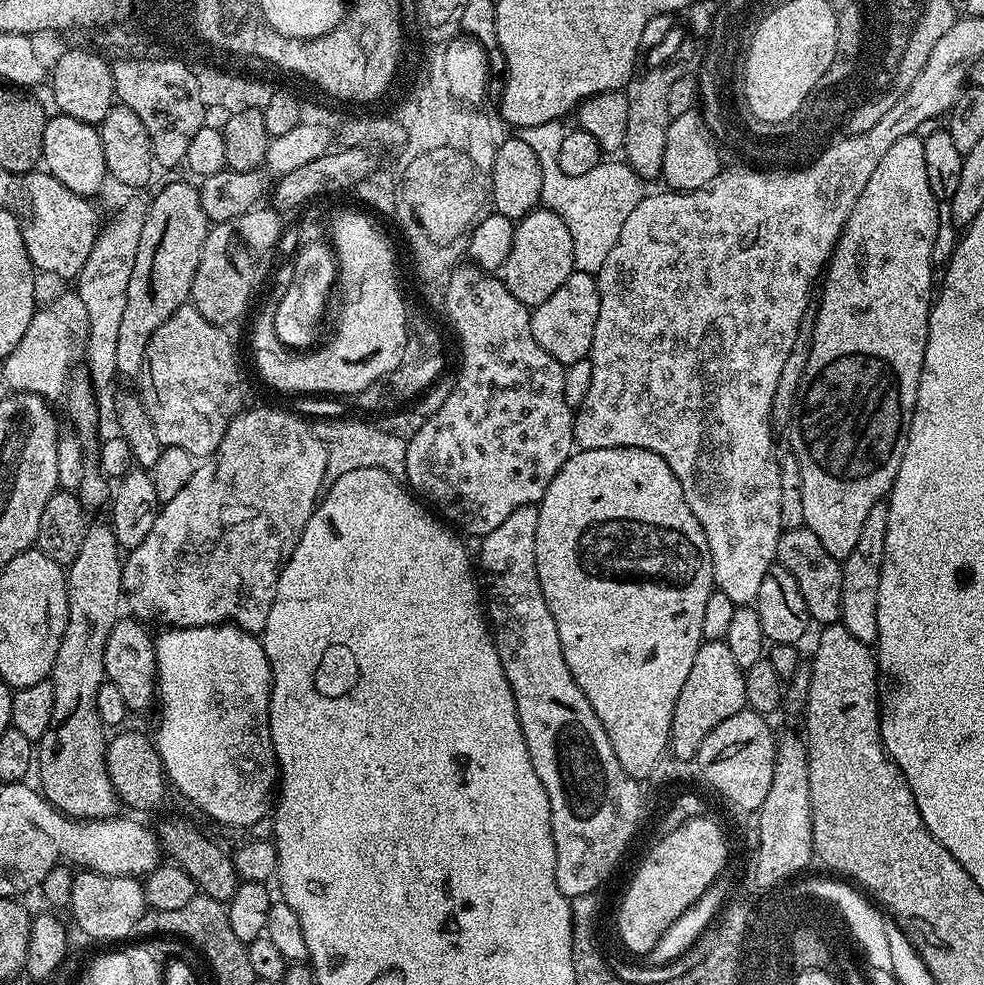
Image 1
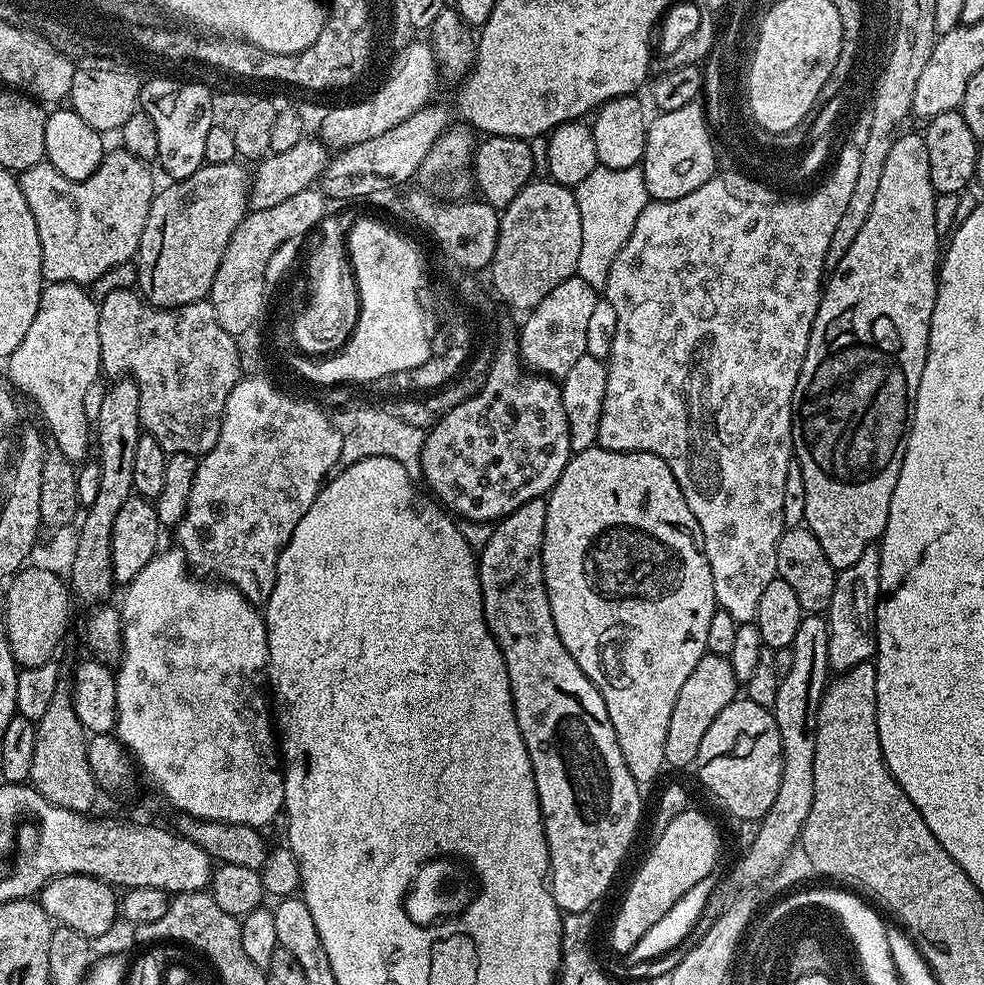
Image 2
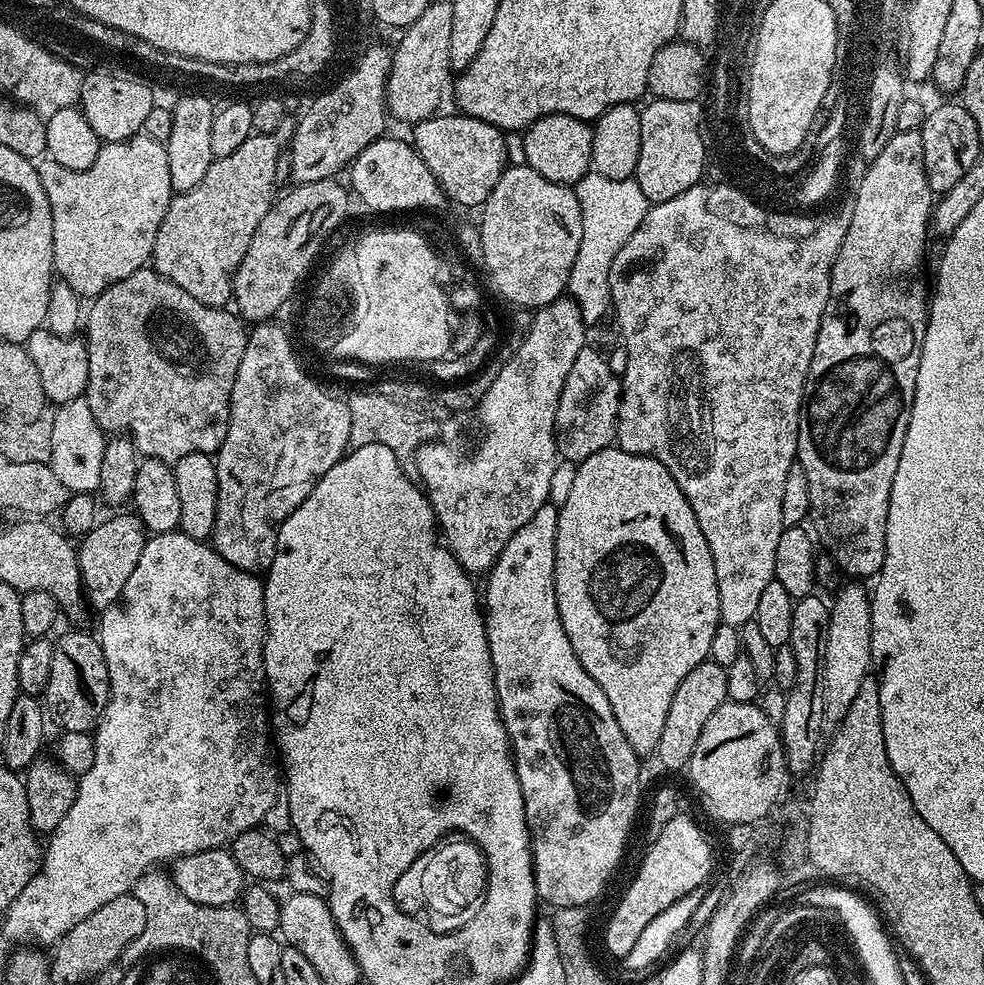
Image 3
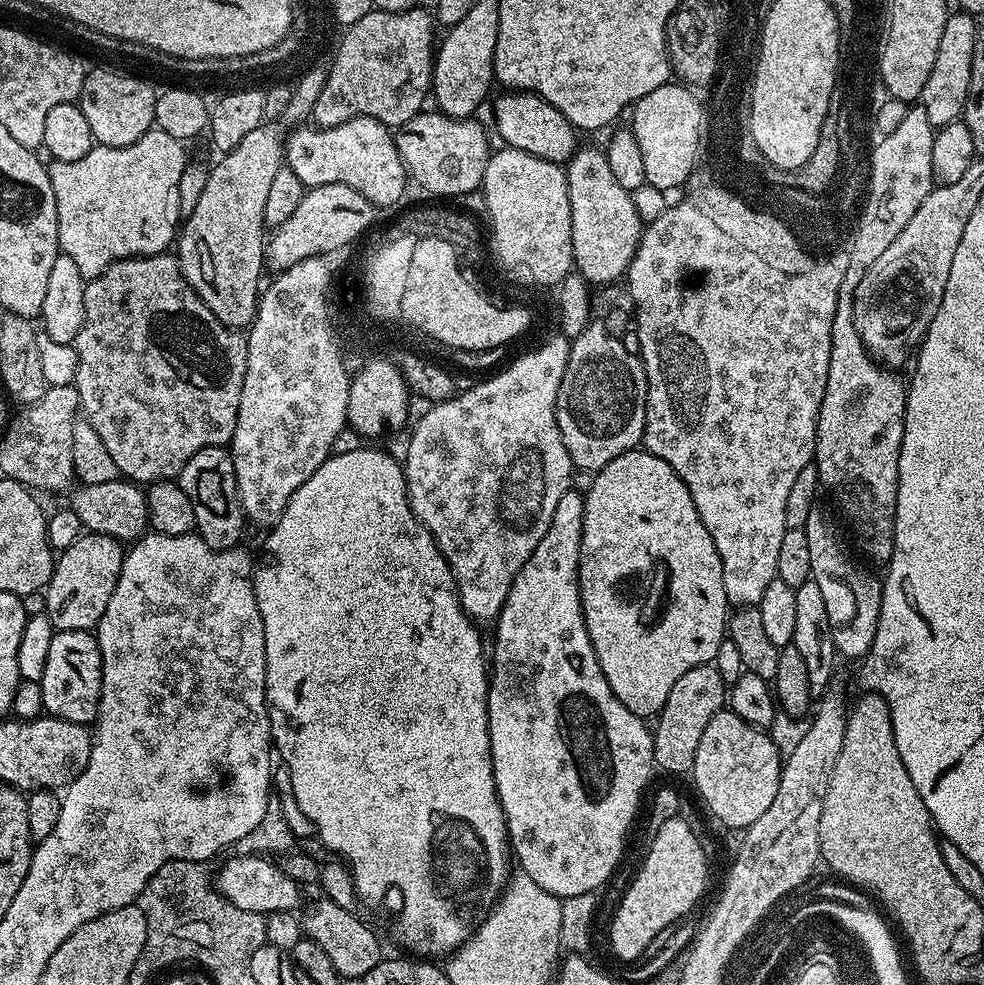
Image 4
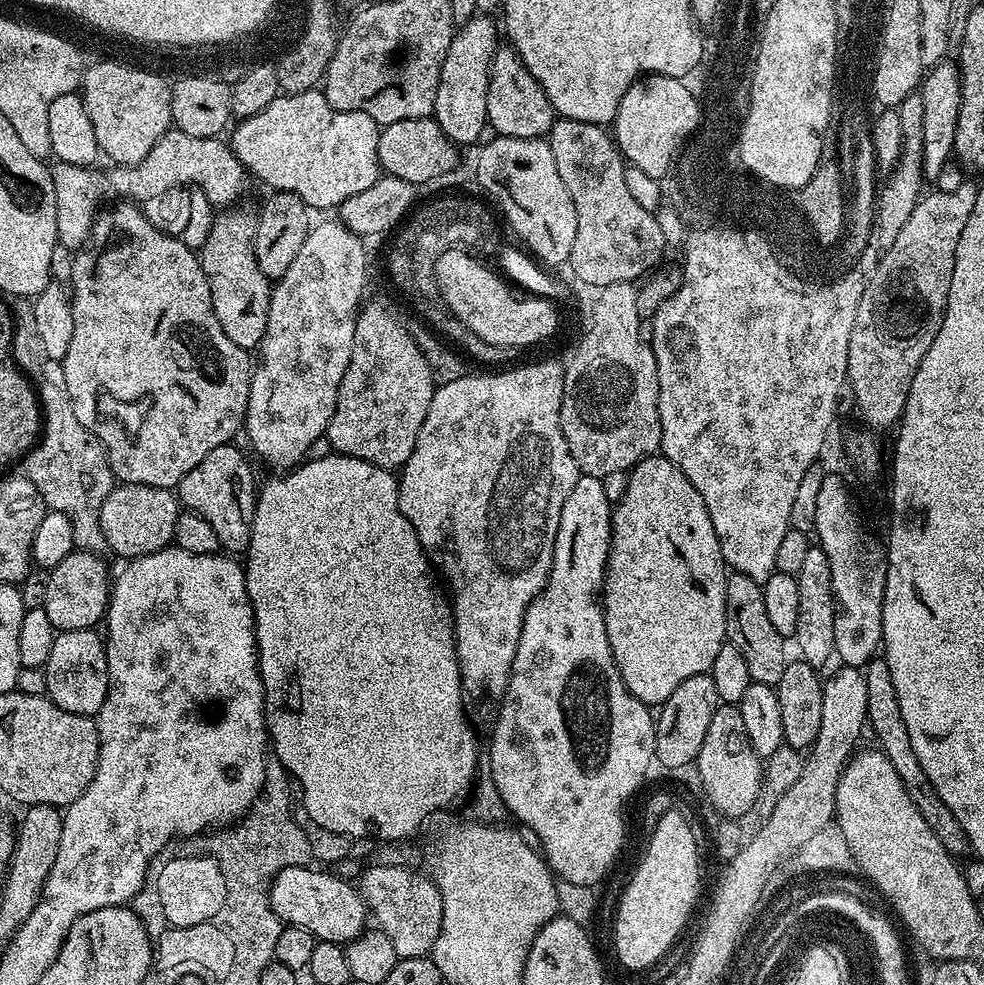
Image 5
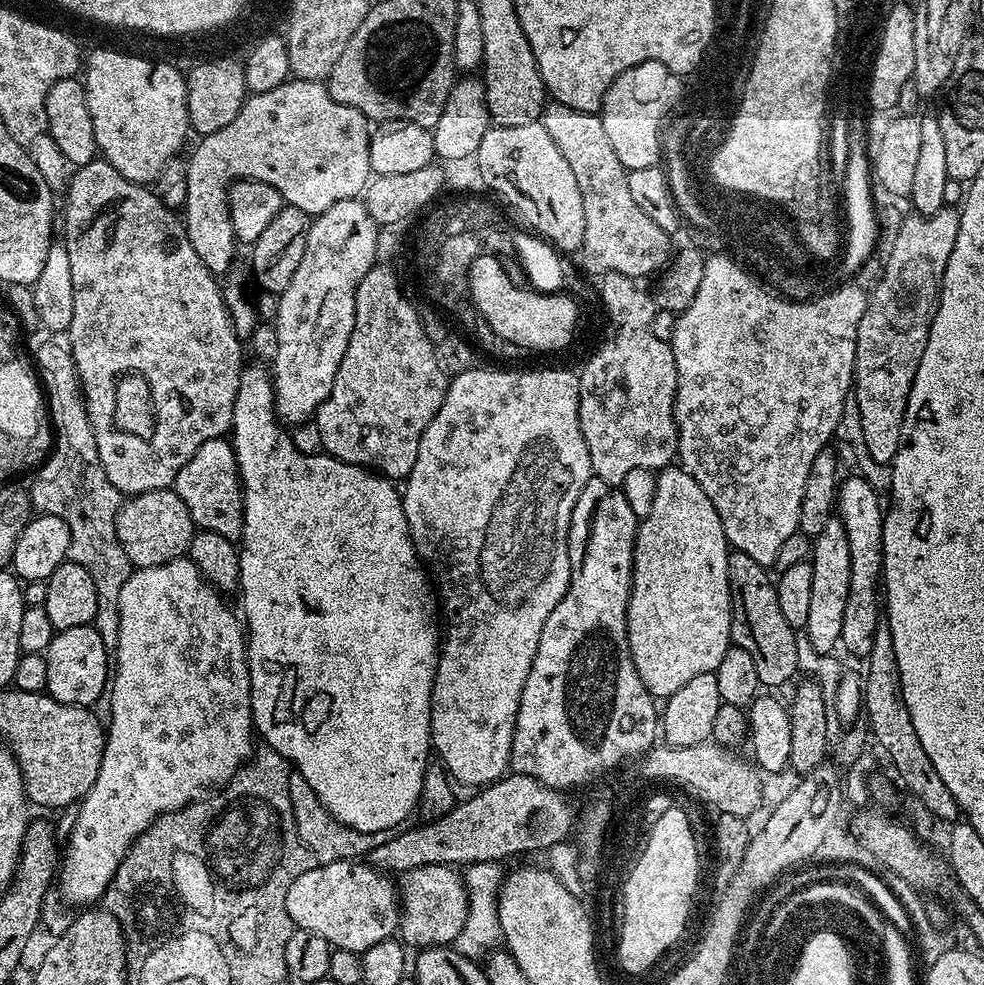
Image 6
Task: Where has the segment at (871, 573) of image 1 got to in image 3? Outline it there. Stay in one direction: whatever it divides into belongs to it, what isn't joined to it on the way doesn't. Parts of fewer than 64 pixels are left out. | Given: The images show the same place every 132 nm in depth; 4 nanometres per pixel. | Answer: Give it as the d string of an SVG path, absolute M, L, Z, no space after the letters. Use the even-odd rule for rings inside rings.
M844 582L835 589L836 601L831 601L828 617L830 626L826 634L826 650L822 666L822 718L825 729L835 730L846 718L858 686L870 675L872 668L872 602L869 589L860 582Z

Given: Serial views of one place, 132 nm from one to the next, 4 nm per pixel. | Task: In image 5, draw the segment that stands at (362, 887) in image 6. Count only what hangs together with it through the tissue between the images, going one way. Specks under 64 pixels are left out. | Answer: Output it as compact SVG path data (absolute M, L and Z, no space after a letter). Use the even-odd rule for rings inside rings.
M289 866L274 876L272 888L268 892L270 906L285 925L302 927L317 941L347 945L348 941L355 940L365 931L364 919L369 919L369 908L357 891L355 883L343 880L329 870L312 867Z

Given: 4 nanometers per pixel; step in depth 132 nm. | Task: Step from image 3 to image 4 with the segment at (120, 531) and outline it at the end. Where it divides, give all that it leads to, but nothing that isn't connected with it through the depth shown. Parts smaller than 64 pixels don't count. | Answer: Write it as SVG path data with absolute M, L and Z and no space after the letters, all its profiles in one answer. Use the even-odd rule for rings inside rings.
M88 532L81 534L64 552L55 557L52 577L44 593L44 611L56 632L95 629L96 624L106 614L110 594L118 586L118 574L126 548L121 541L106 534Z

